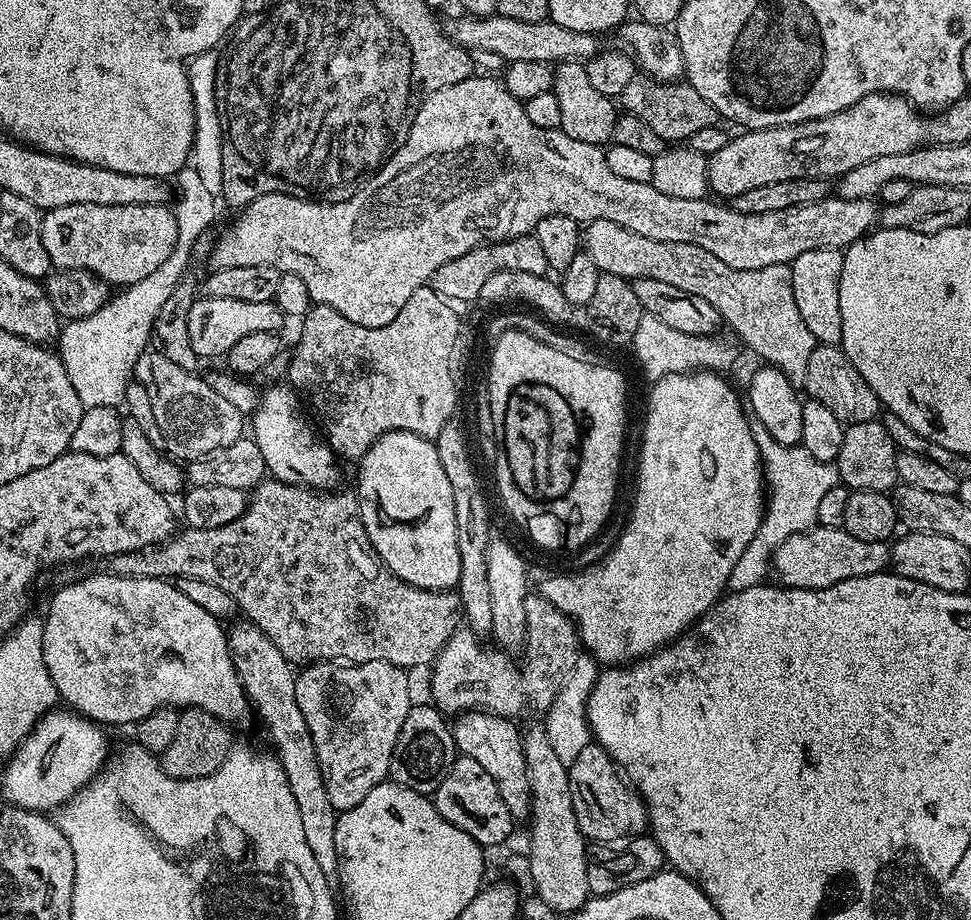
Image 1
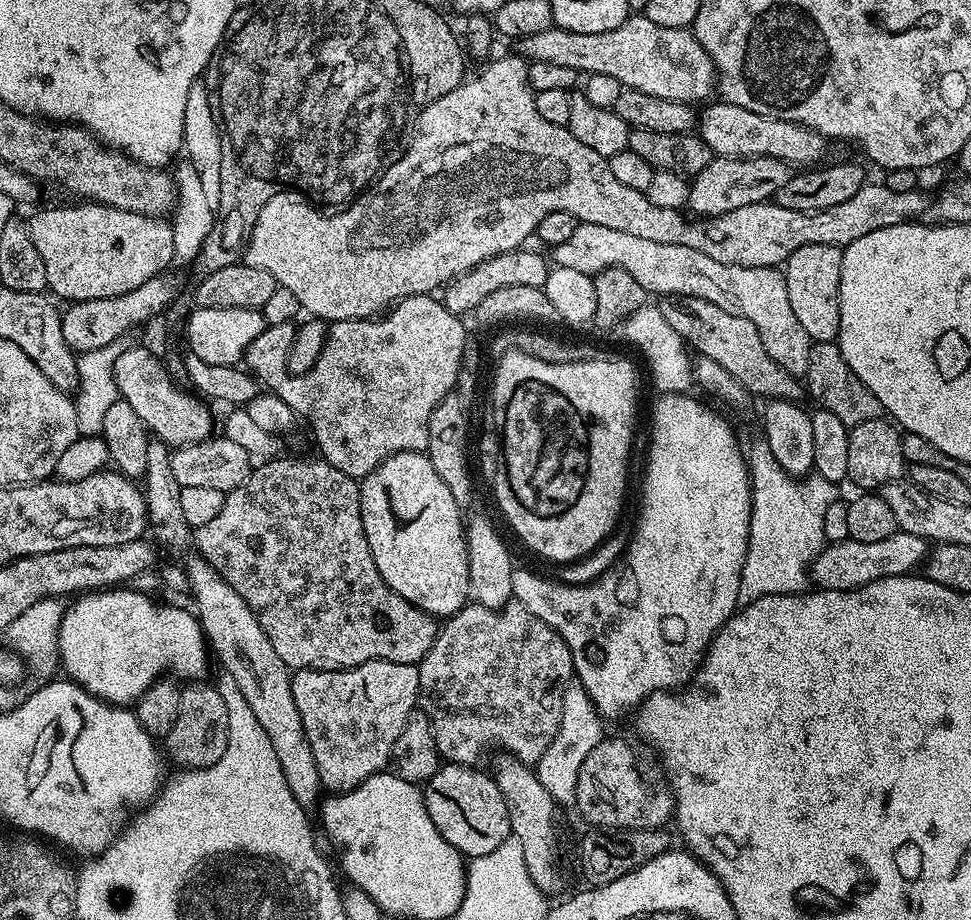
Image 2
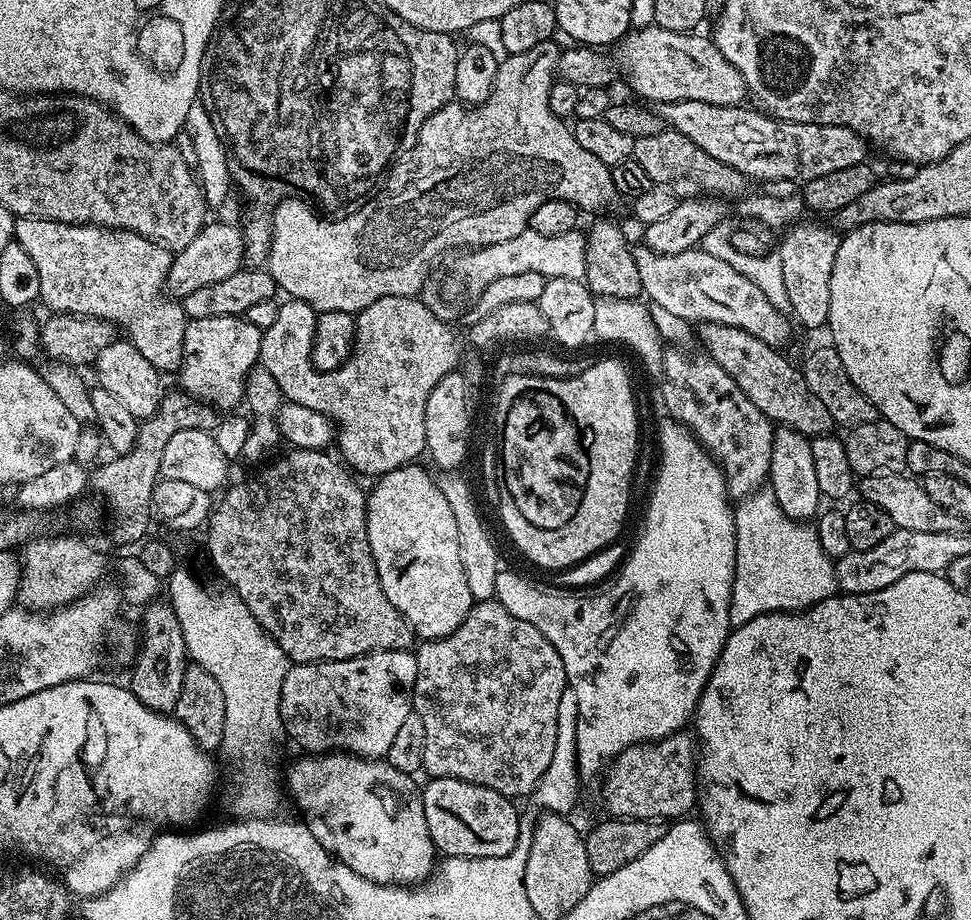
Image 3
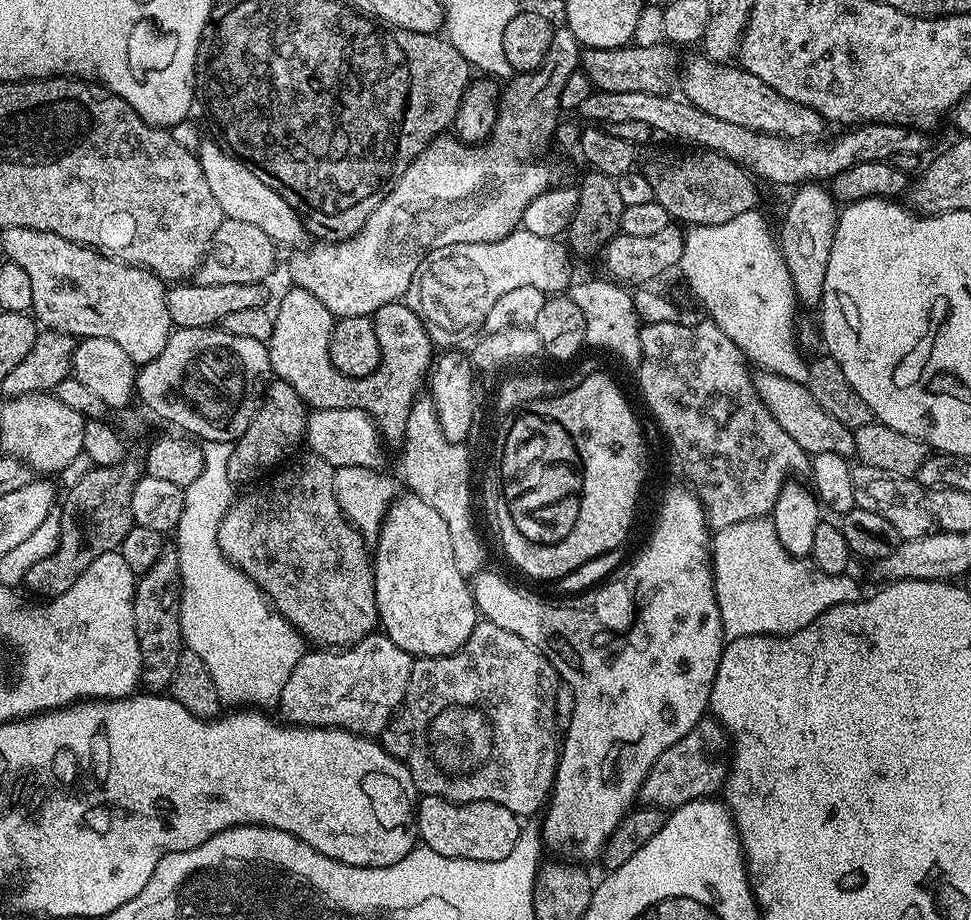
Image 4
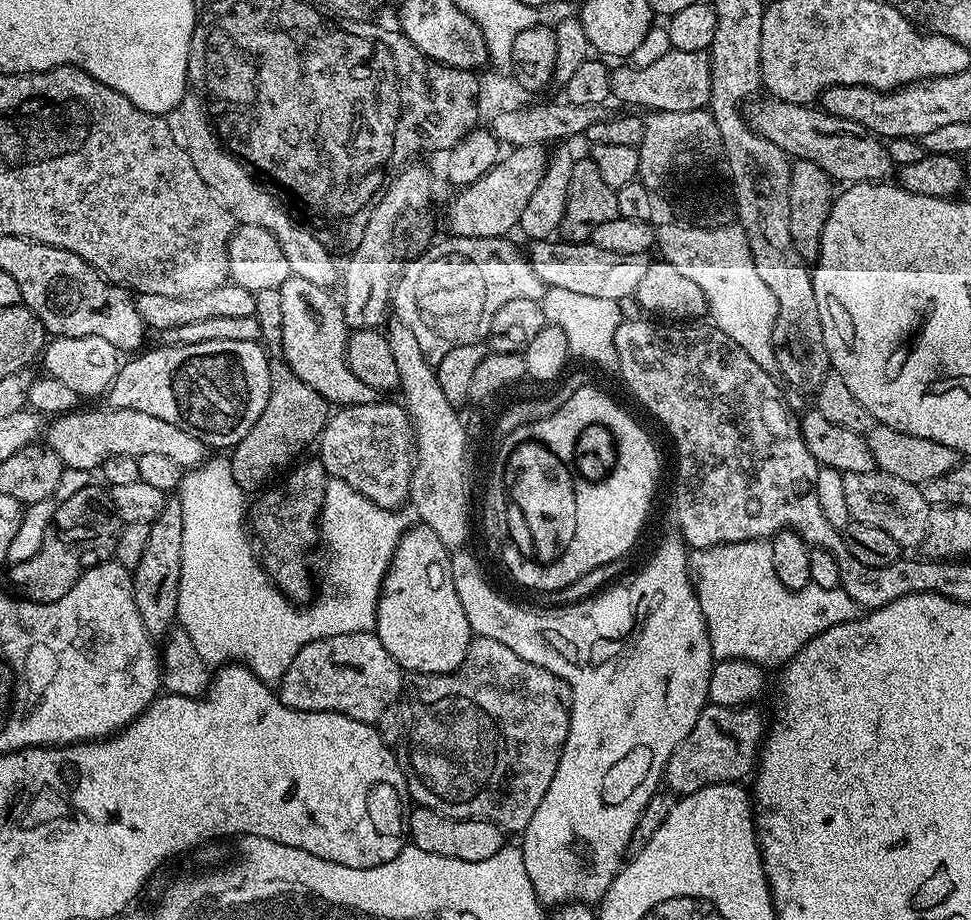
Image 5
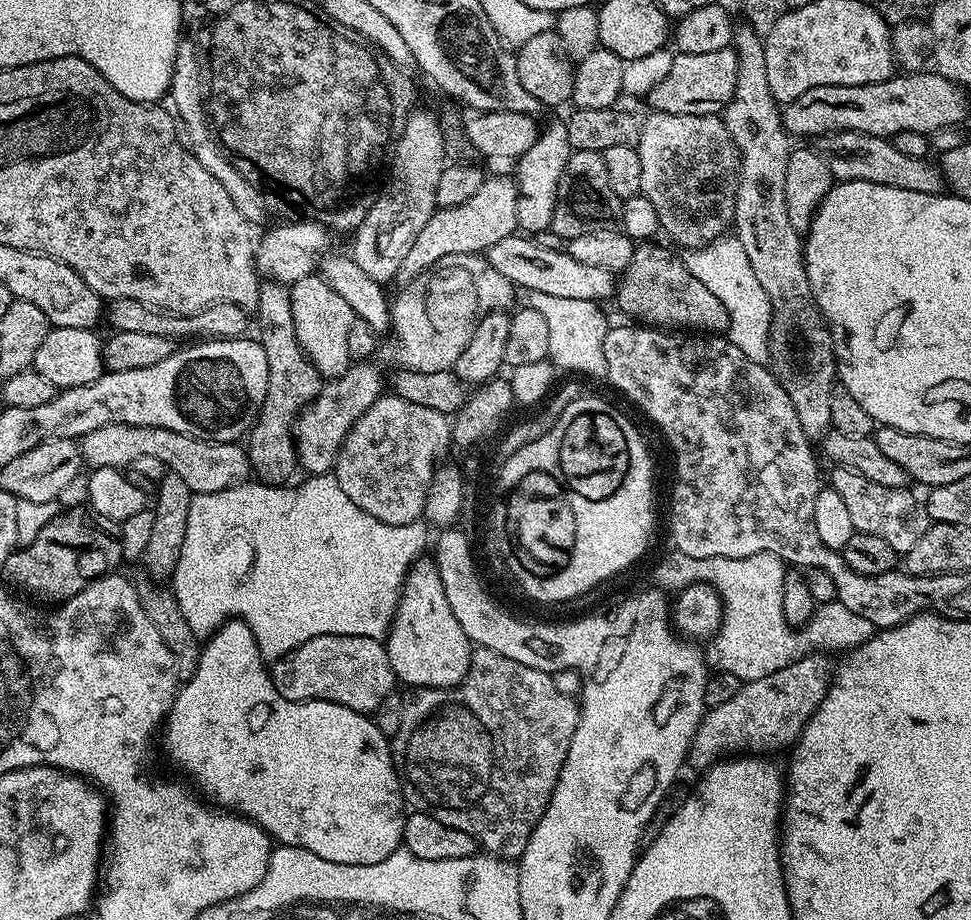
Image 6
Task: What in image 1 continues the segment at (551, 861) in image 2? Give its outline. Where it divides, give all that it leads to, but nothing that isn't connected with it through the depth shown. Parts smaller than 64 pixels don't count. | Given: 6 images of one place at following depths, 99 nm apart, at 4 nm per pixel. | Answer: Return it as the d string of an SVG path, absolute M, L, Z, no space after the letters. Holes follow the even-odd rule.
M473 710L455 717L451 725L452 737L456 743L456 751L461 756L474 758L490 778L494 778L494 786L498 786L498 794L502 794L502 802L506 802L506 810L510 810L513 821L527 821L530 816L532 799L530 798L530 778L526 778L526 756L524 754L524 737L521 729L516 729L517 721L506 716L496 716L487 710Z

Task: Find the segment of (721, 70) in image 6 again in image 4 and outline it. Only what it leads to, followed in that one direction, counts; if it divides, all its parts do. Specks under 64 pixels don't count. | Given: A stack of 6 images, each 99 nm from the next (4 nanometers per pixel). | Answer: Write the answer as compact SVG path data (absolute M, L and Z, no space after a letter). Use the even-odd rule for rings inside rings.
M667 42L649 48L584 48L582 70L590 78L593 89L602 92L642 90L663 96L673 91L678 80L682 60L681 57L676 57L676 52L677 49Z

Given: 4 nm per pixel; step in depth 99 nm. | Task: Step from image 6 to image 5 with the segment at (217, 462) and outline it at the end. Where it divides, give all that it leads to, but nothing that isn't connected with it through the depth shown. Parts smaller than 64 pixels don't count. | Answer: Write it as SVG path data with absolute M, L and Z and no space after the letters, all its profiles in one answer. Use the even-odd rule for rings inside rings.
M101 406L93 412L77 410L55 417L46 428L46 444L62 458L65 468L92 472L99 469L100 463L112 456L141 456L142 454L166 454L178 462L181 470L197 467L205 463L206 445L198 438L178 430L171 422L162 422L162 418L153 418L151 414L142 414L138 410L122 410Z

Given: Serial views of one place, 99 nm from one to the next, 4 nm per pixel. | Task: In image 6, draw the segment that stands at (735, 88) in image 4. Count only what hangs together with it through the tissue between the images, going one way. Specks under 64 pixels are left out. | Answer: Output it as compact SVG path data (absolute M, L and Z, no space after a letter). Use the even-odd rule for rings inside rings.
M833 132L819 137L818 148L827 154L826 159L837 181L874 182L882 186L894 186L894 190L914 190L918 194L941 195L946 185L939 163L928 158L909 158L894 150L891 139L871 136L861 132Z

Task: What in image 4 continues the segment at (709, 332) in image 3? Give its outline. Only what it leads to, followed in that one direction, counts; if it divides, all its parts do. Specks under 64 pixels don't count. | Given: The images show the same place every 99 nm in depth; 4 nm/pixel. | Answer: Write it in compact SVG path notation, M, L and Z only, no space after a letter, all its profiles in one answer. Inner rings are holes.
M763 370L757 371L754 379L762 402L770 410L770 414L774 414L778 426L782 426L782 430L786 430L786 434L790 434L790 438L794 438L794 442L798 442L800 449L808 453L809 457L818 454L855 457L856 446L853 429L842 426L842 422L838 422L838 418L826 414L826 410L822 410L822 406L818 406L814 394L808 389L807 384L790 382L790 378L782 378L778 374Z

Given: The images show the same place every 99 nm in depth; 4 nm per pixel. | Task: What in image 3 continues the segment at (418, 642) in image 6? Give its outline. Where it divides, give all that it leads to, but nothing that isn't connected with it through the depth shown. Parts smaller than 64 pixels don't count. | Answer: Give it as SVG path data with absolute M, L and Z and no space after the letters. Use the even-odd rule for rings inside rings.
M419 463L404 464L379 477L366 496L366 534L370 542L370 554L378 570L378 582L382 582L382 594L390 598L390 606L406 618L413 633L421 641L446 638L466 622L473 606L470 586L466 586L466 570L462 570L462 554L458 546L458 522L454 522L454 510L436 485L433 473Z

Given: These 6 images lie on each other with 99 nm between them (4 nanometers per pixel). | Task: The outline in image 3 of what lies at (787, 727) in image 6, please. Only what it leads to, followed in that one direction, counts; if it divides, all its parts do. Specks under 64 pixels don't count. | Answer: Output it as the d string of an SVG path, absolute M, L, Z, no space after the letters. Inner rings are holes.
M691 731L635 744L616 755L603 773L604 808L609 817L675 822L698 804L698 740Z

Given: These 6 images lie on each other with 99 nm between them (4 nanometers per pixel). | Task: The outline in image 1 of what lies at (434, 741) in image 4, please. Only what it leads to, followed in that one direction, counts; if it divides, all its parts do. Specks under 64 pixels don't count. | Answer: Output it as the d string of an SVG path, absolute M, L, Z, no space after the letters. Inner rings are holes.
M529 594L526 598L526 626L528 639L522 653L524 668L515 668L513 657L499 647L476 644L478 636L471 628L457 628L430 665L430 700L434 707L445 714L487 710L509 718L520 718L523 712L547 712L562 682L570 678L574 662L582 655L580 633L569 616L539 594Z

